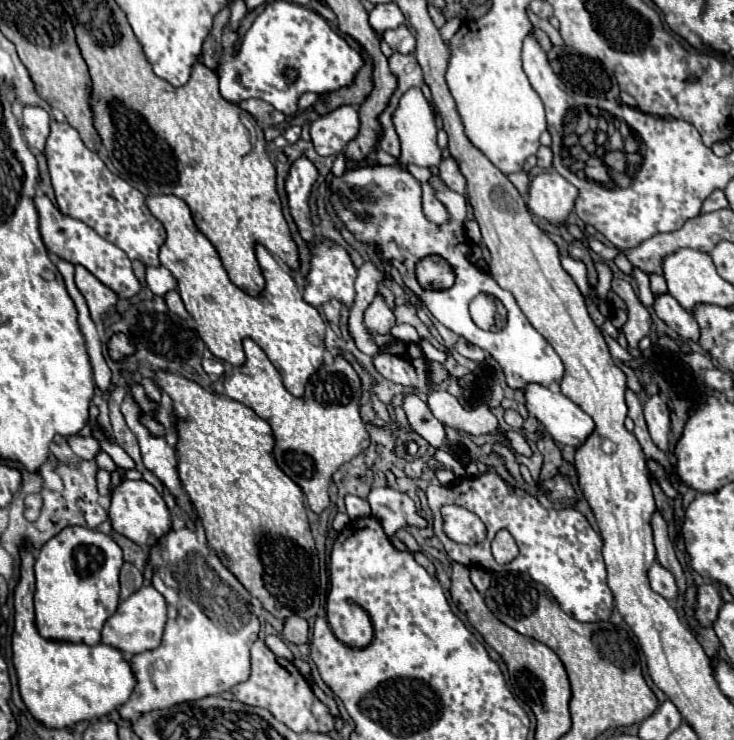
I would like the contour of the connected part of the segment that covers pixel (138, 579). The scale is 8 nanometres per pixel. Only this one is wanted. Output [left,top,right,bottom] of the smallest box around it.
[120,562,142,600]

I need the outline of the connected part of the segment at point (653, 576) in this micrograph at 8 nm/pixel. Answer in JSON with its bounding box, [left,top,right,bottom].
[648,562,678,600]

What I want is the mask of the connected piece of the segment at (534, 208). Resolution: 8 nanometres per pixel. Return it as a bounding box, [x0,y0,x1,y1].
[526,170,578,226]

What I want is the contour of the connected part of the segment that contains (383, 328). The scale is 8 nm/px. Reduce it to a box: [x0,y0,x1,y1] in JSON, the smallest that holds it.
[364,296,396,334]

